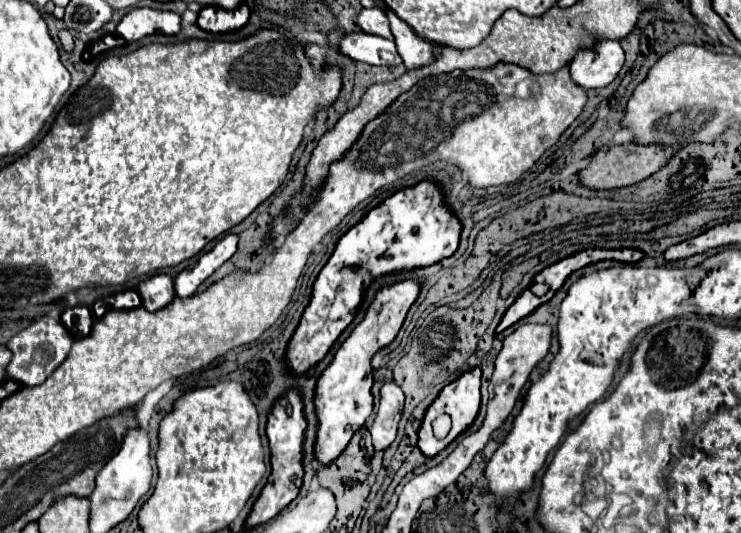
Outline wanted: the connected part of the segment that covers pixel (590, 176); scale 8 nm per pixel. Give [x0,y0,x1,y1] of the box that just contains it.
[580,142,670,190]

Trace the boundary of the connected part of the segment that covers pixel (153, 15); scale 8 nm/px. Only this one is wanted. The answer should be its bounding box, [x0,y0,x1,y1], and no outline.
[118,8,182,42]

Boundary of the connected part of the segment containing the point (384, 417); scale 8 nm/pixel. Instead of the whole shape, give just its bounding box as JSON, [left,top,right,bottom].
[370,382,404,450]

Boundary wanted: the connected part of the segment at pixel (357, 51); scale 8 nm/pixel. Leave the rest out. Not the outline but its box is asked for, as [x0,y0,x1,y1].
[338,32,402,66]

